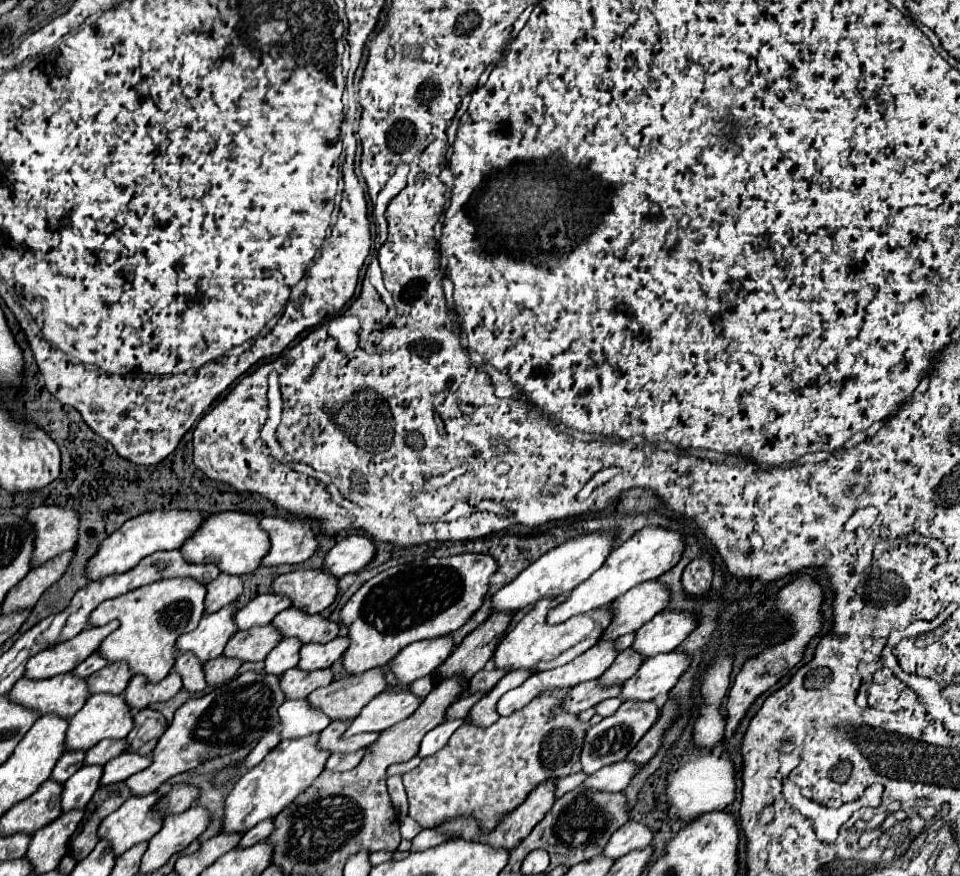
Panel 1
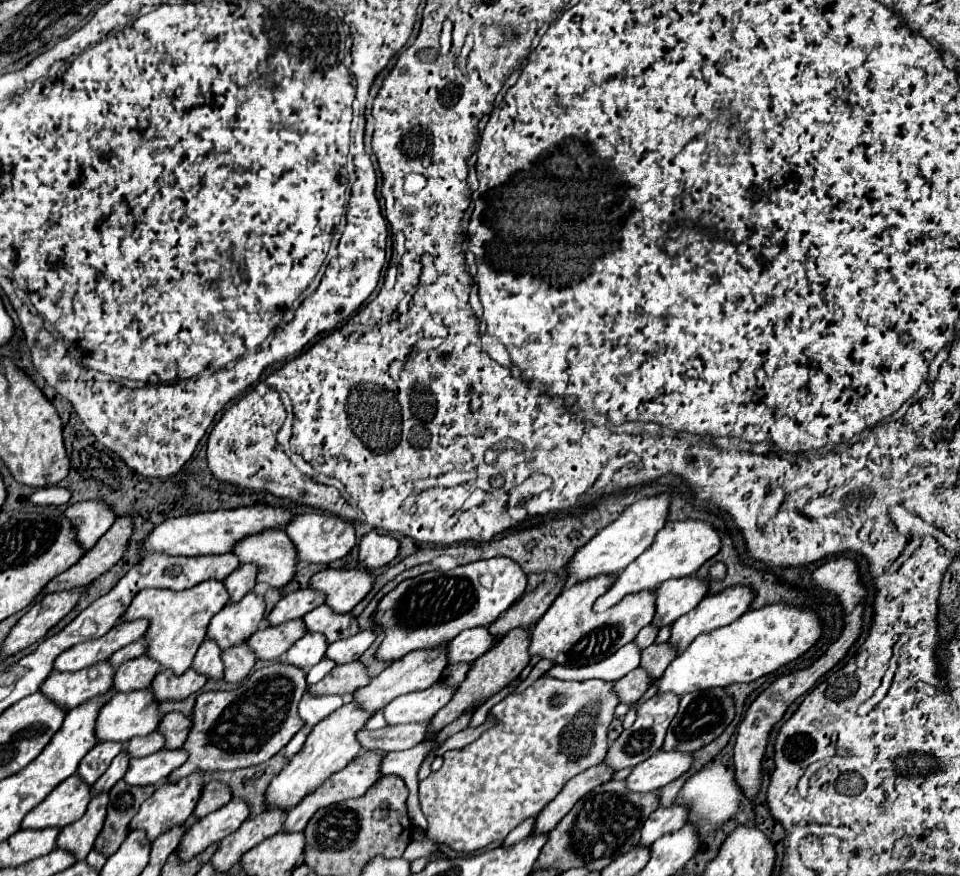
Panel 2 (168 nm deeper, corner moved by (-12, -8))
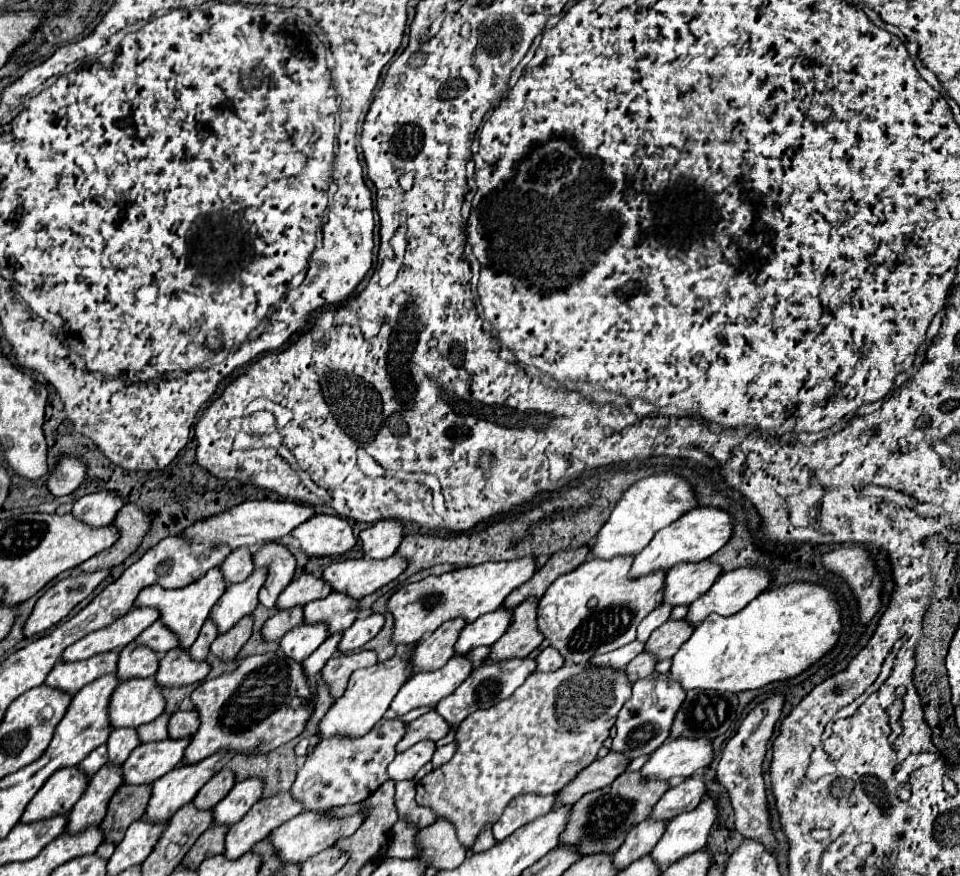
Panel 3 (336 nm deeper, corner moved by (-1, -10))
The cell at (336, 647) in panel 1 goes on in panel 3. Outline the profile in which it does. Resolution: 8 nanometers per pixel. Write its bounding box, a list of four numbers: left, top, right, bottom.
[337,613,385,653]

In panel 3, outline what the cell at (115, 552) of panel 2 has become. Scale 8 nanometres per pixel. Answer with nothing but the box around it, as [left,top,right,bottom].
[71,505,149,575]

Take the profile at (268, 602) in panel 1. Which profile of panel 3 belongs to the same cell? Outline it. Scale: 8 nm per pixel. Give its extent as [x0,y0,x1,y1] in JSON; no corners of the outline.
[275,575,331,609]

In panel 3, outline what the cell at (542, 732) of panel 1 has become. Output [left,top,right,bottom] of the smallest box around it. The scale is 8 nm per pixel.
[417,663,631,847]

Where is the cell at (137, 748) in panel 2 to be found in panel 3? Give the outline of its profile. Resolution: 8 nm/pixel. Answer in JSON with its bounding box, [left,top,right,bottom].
[137,713,169,743]

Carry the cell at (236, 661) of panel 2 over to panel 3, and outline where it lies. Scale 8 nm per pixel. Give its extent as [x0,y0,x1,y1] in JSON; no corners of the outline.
[211,615,253,661]

